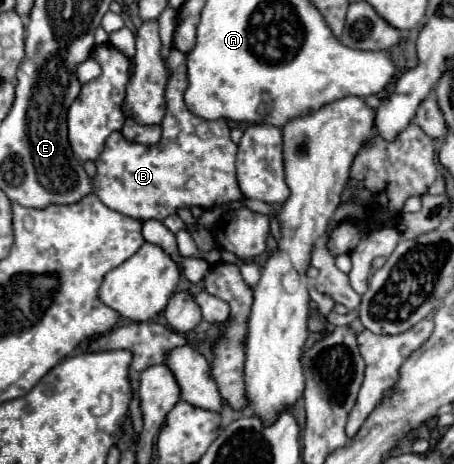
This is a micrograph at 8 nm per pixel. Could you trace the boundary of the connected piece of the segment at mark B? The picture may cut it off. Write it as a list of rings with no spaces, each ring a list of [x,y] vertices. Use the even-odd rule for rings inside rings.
[[[170,47],[168,55],[168,67],[172,69],[172,77],[166,87],[166,115],[162,123],[162,139],[156,145],[144,145],[144,143],[130,143],[122,137],[120,131],[114,131],[106,143],[104,151],[98,155],[96,163],[96,177],[92,179],[94,193],[98,199],[112,211],[118,211],[122,215],[128,215],[138,221],[148,221],[148,219],[166,219],[180,207],[202,207],[202,209],[212,209],[216,205],[226,205],[234,201],[242,201],[244,195],[236,183],[236,171],[234,171],[234,161],[236,161],[236,151],[238,147],[230,139],[230,127],[226,119],[214,119],[206,121],[196,117],[184,103],[184,91],[188,89],[188,75],[186,75],[186,55],[182,51],[176,51],[176,47]],[[186,121],[200,121],[200,133],[194,129],[186,129]]]

